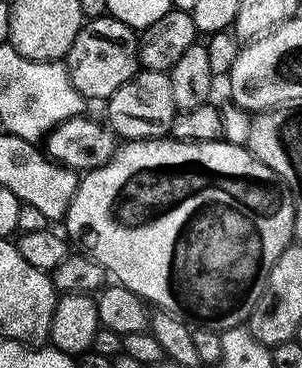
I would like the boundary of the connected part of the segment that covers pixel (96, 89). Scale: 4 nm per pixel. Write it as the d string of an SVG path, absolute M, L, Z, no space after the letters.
M102 16L94 22L86 21L81 30L75 36L68 54L63 59L66 66L69 67L71 84L75 84L78 90L86 100L101 98L108 100L123 84L127 84L139 72L139 34L132 30L127 24L123 24L117 18Z

